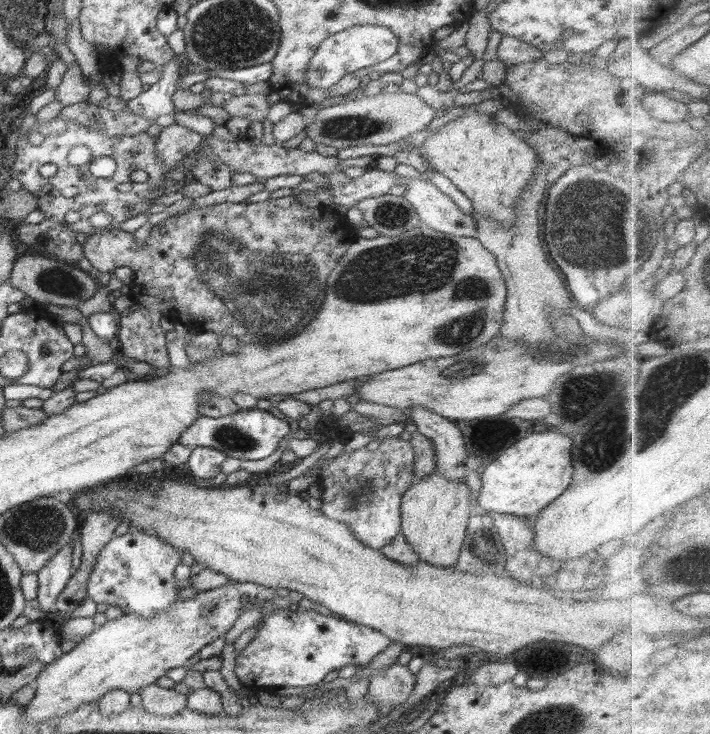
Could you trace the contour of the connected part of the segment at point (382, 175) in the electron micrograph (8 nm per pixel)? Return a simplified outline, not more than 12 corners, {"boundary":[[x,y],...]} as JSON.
{"boundary":[[375,166],[358,178],[343,171],[327,176],[334,208],[388,194],[394,171]]}

